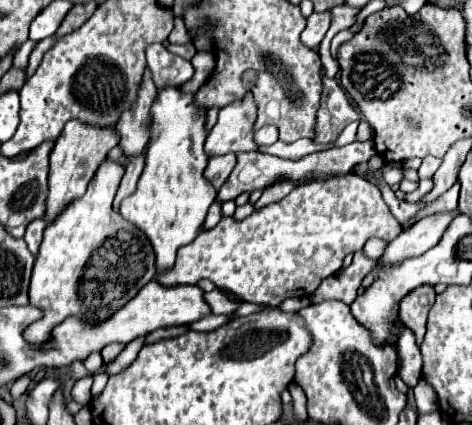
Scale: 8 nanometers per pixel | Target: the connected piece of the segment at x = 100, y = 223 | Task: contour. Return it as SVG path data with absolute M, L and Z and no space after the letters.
M104 161L90 181L88 191L72 201L54 223L46 225L28 291L30 303L42 309L44 315L22 333L30 345L48 343L54 327L72 315L88 323L106 321L106 317L122 309L130 297L136 297L142 285L154 279L156 267L150 241L112 209L122 173L122 165Z

